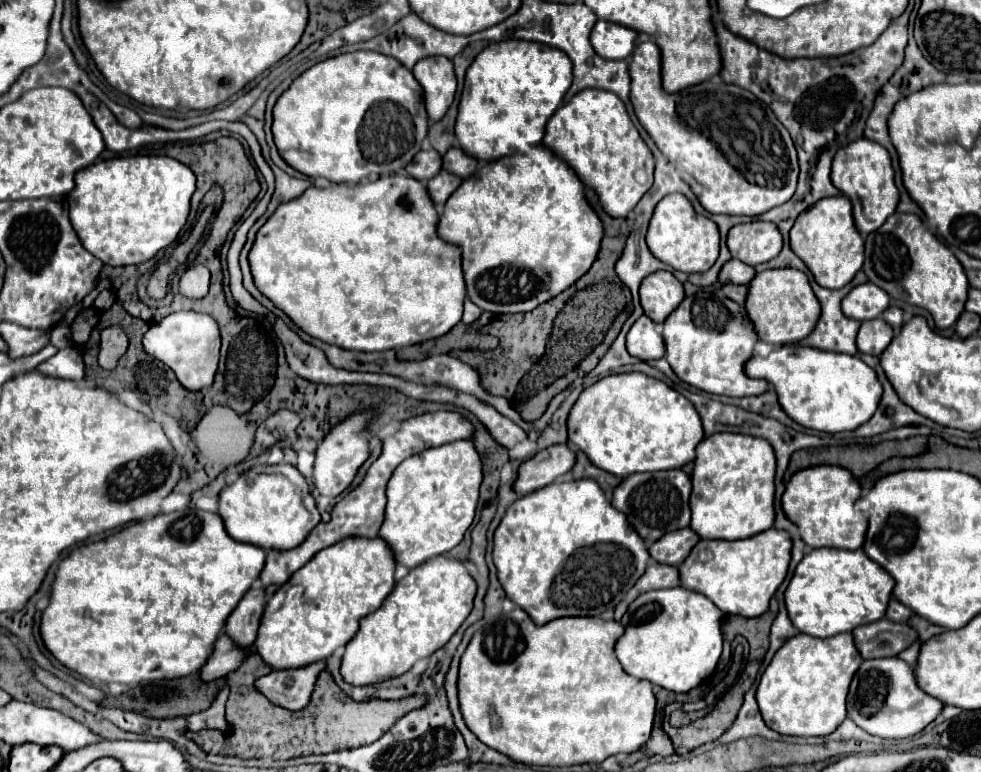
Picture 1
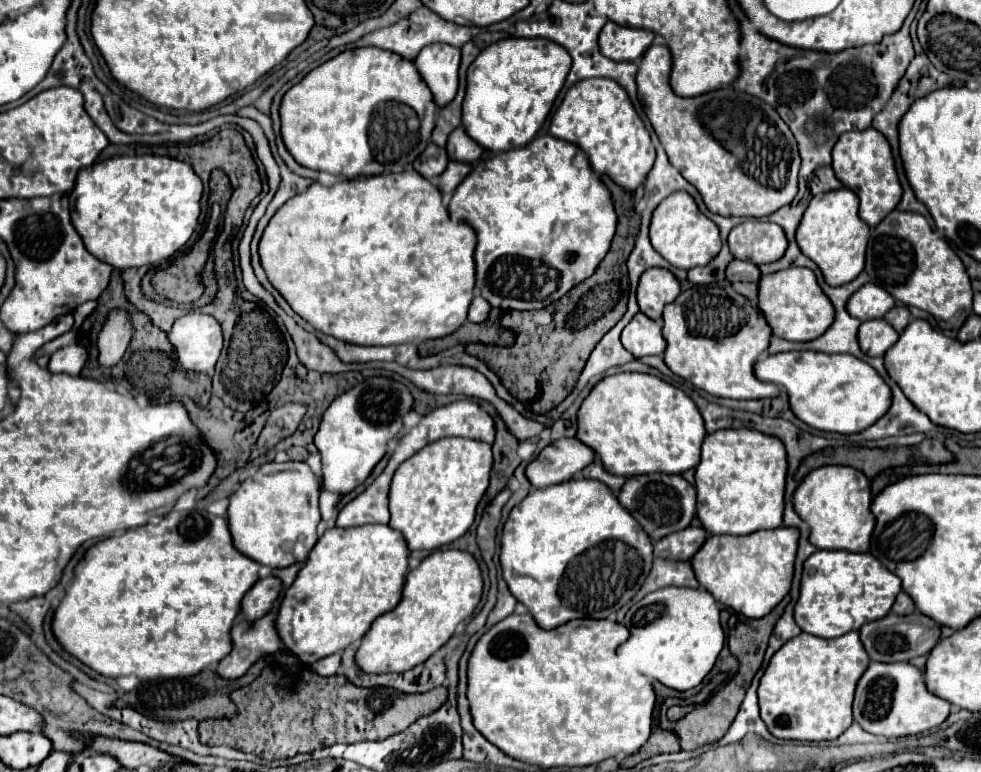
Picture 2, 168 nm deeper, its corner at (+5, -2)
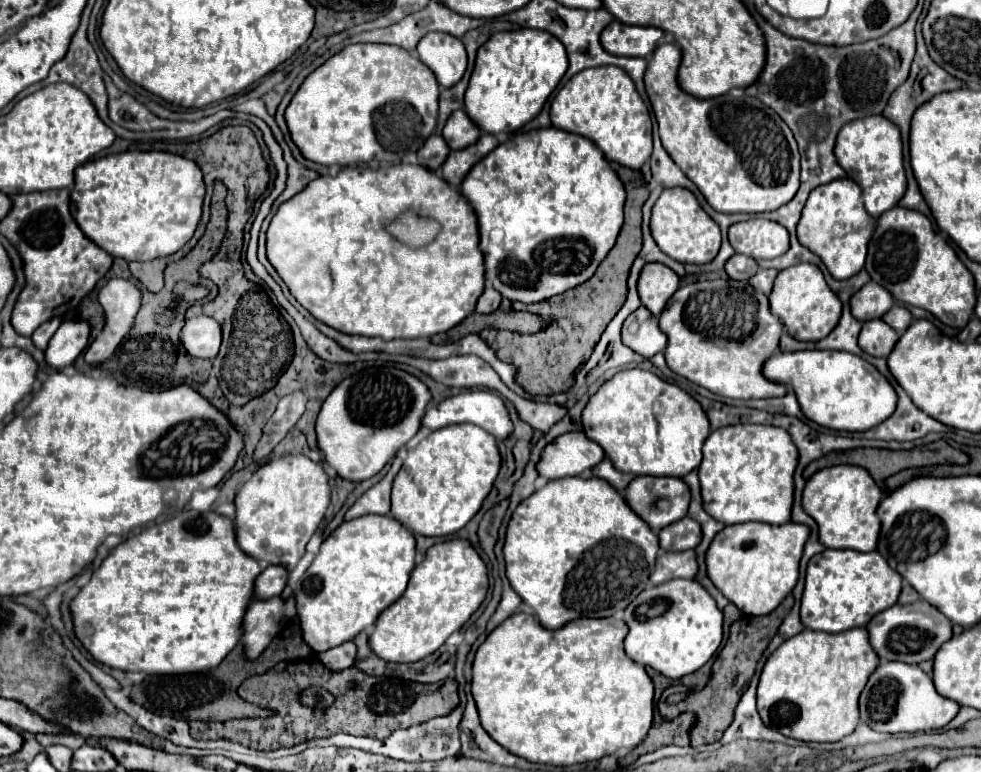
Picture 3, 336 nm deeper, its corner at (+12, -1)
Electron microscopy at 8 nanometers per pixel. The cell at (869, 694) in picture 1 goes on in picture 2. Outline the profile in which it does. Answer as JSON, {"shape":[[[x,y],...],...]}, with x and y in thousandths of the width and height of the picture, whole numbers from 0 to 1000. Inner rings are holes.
{"shape":[[[888,858],[874,886],[870,909],[870,933],[876,935],[878,943],[888,951],[898,951],[904,956],[939,951],[959,940],[967,925],[969,912],[949,899],[943,889],[941,873],[927,858],[910,858],[910,860]]]}

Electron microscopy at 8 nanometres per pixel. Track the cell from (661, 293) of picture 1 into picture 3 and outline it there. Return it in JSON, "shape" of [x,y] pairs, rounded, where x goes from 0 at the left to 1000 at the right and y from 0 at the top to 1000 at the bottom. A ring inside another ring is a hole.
{"shape":[[[659,341],[650,359],[650,382],[654,395],[671,411],[679,390],[691,374],[691,367],[693,359],[683,346],[675,341]]]}

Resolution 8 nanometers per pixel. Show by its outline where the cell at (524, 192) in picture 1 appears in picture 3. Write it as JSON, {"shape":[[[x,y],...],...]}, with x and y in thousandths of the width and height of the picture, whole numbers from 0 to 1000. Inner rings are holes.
{"shape":[[[565,165],[528,172],[520,183],[508,188],[497,203],[493,203],[493,209],[487,209],[479,219],[477,229],[471,234],[469,247],[477,258],[477,263],[481,266],[481,271],[485,273],[485,281],[487,281],[489,325],[493,330],[493,348],[495,348],[493,359],[495,359],[495,364],[502,367],[502,372],[514,387],[530,390],[530,392],[550,392],[550,390],[557,390],[557,387],[561,387],[565,382],[571,382],[571,380],[577,380],[579,374],[585,374],[587,369],[599,364],[606,356],[606,351],[612,343],[612,338],[618,333],[618,328],[628,315],[628,307],[630,307],[632,291],[634,291],[634,278],[636,278],[636,258],[638,258],[634,234],[622,219],[622,214],[616,206],[616,201],[612,201],[612,193],[608,193],[606,185],[601,185],[599,180],[595,180],[591,175],[583,175],[583,172],[577,172],[577,170],[567,170]]]}

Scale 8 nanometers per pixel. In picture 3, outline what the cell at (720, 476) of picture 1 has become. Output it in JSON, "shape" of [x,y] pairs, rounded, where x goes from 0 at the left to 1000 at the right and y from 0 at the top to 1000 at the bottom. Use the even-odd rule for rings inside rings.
{"shape":[[[787,551],[734,553],[722,563],[716,587],[718,592],[712,605],[716,657],[726,672],[738,680],[762,675],[797,680],[805,675],[811,579],[799,556]]]}

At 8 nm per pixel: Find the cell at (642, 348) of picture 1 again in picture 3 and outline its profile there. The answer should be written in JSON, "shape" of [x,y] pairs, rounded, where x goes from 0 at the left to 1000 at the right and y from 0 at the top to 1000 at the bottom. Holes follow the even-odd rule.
{"shape":[[[650,398],[634,421],[634,444],[646,457],[663,465],[677,455],[679,434],[671,424],[671,413],[656,398]]]}

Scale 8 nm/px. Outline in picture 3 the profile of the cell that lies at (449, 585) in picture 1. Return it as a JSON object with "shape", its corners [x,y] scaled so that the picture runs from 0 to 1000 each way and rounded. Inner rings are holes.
{"shape":[[[473,698],[440,706],[434,722],[418,742],[412,771],[387,794],[375,828],[377,841],[391,856],[422,859],[442,846],[463,817],[467,817],[495,773],[495,732],[485,711]]]}

